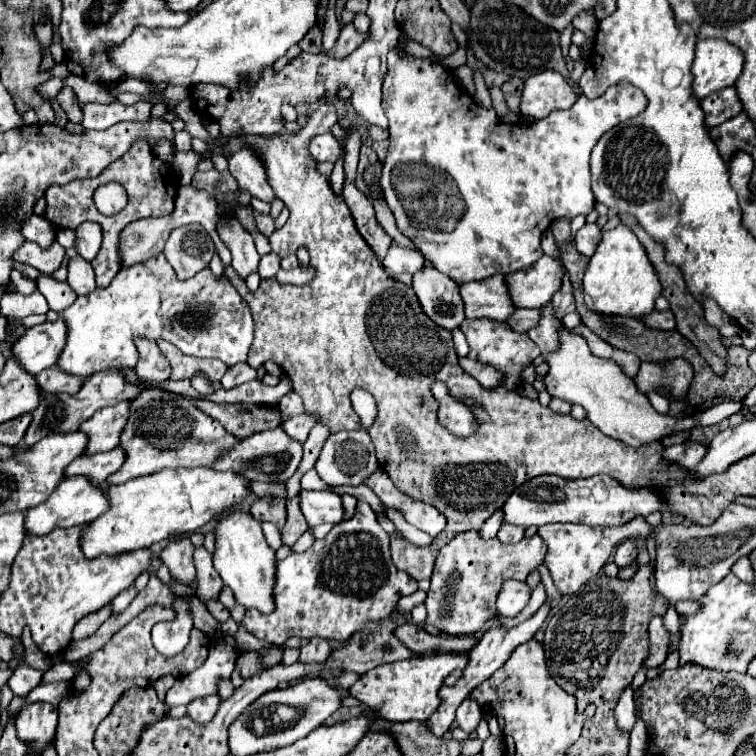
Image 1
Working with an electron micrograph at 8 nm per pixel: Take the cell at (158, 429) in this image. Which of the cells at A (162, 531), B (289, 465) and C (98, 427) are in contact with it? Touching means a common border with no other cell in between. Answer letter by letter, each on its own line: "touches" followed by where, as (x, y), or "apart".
A: touches (156, 472)
B: touches (226, 452)
C: touches (125, 425)

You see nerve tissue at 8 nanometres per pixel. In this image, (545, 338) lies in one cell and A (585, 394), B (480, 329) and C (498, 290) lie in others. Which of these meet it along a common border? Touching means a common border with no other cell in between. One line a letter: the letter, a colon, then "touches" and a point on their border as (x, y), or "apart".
A: touches (557, 339)
B: touches (534, 342)
C: apart

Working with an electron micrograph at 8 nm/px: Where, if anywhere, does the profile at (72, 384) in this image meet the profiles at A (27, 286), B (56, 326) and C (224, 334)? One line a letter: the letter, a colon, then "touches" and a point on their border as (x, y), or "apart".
A: apart
B: touches (45, 369)
C: touches (68, 373)

